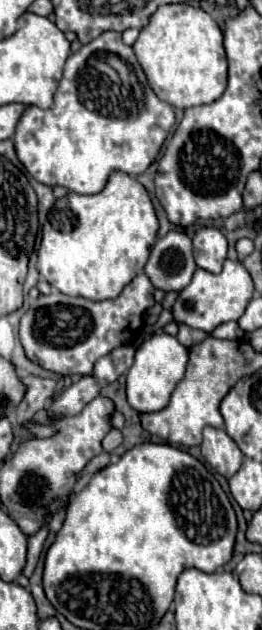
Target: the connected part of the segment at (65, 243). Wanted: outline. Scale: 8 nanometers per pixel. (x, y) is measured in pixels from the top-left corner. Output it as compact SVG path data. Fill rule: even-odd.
M113 171L109 175L105 189L95 195L71 193L63 199L57 199L47 219L49 223L43 225L43 237L41 237L39 259L37 259L37 271L40 273L37 288L40 295L61 291L65 295L87 297L91 301L115 299L143 271L143 265L147 263L149 251L155 243L157 229L159 229L159 223L145 187L121 171Z

